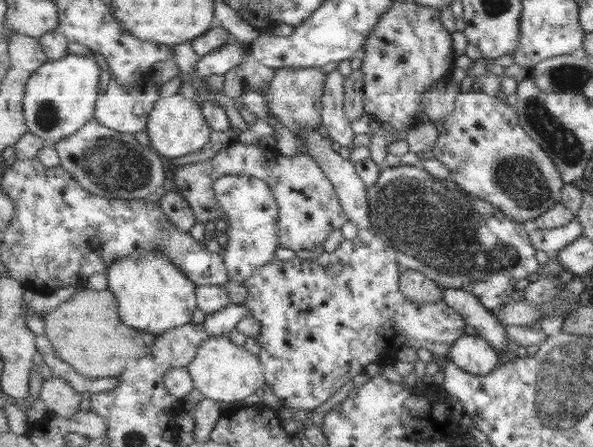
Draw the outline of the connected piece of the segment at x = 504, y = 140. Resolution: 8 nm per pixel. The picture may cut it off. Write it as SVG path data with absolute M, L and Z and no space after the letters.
M472 90L460 92L454 111L447 117L447 121L444 121L439 140L432 151L434 157L449 169L450 180L454 180L470 195L495 205L514 221L534 221L561 203L565 186L563 174L547 150L534 141L519 124L517 110L508 105L505 99Z

